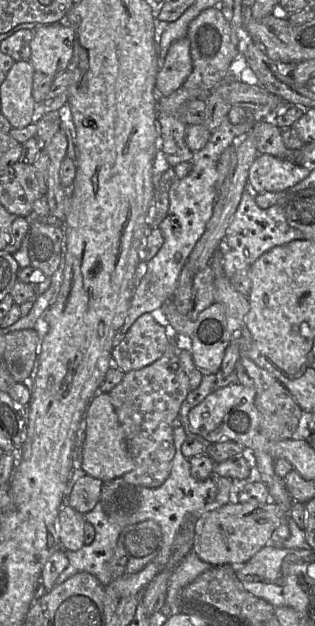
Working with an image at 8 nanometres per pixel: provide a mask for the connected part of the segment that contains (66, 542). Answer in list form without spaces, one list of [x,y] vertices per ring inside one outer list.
[[[70,505],[62,507],[57,518],[57,533],[63,546],[78,551],[84,545],[85,515]]]

